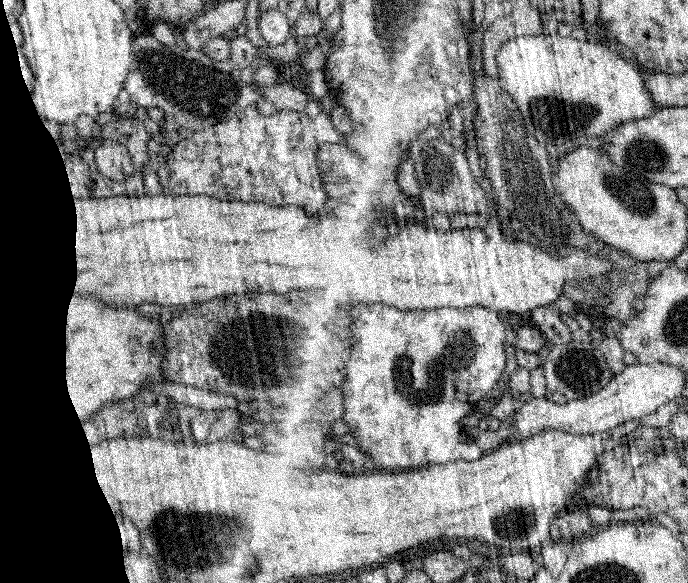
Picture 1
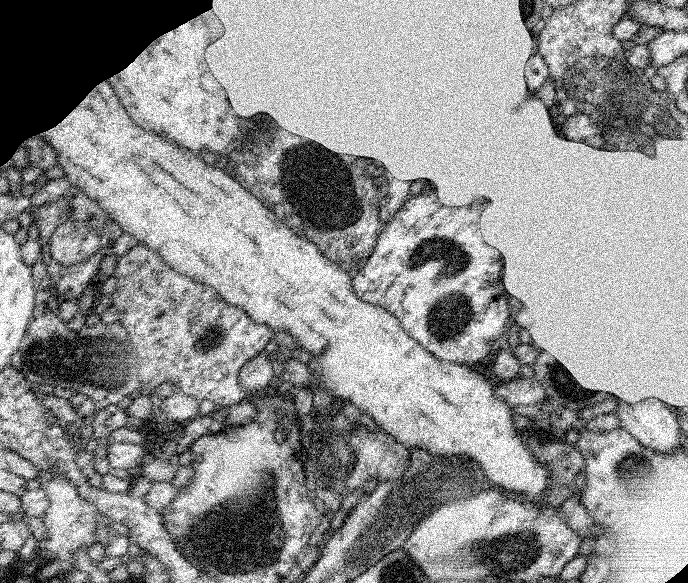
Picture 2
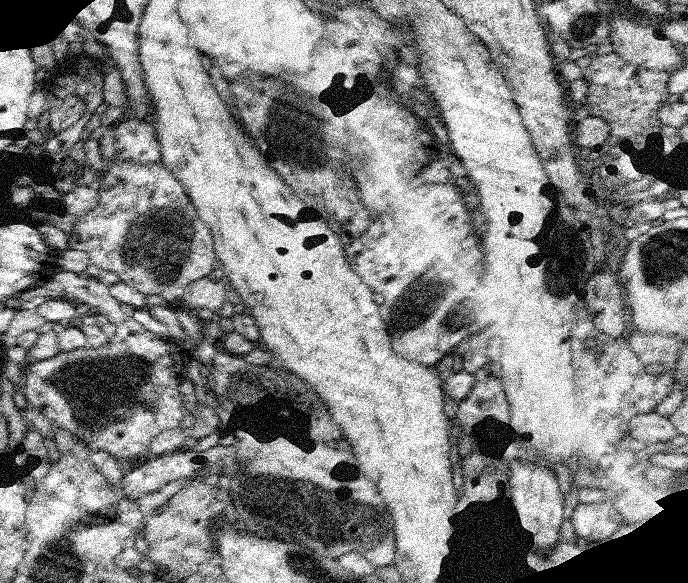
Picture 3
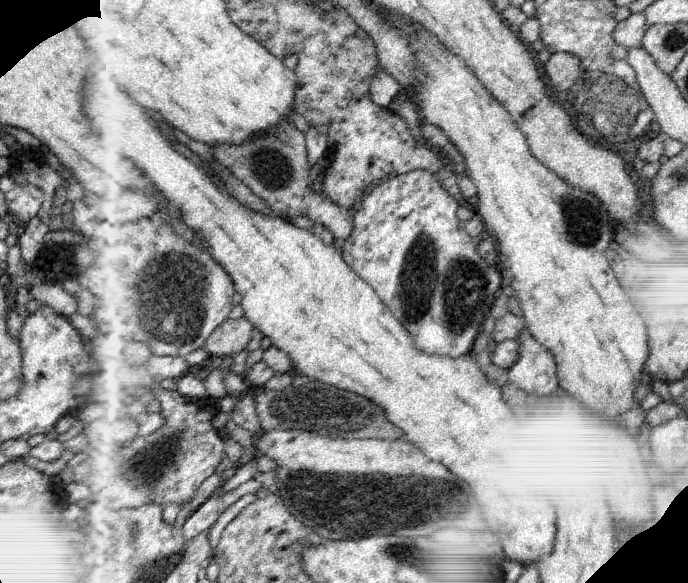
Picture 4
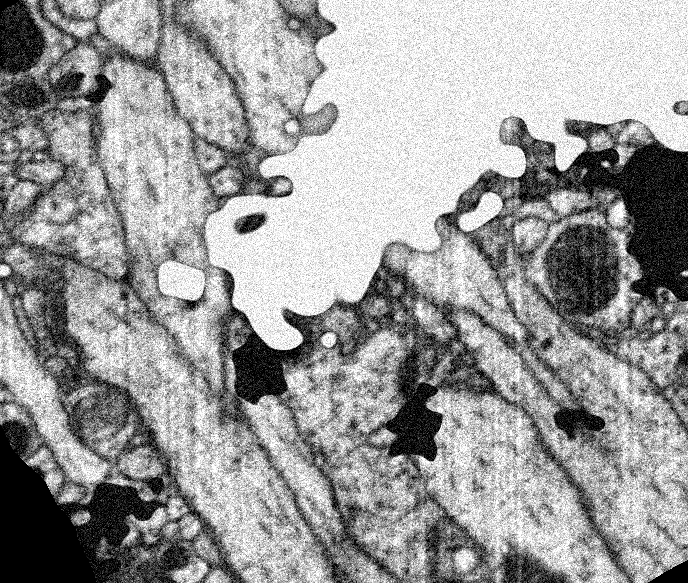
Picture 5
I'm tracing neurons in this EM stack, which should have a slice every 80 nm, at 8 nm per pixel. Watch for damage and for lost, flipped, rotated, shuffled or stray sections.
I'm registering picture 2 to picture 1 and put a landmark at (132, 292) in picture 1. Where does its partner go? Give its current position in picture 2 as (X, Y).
(176, 148)

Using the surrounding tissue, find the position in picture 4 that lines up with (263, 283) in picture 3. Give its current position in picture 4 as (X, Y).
(277, 308)

